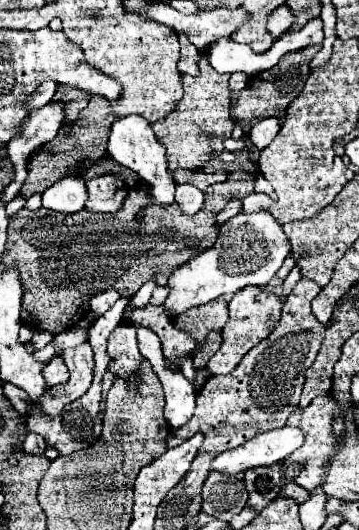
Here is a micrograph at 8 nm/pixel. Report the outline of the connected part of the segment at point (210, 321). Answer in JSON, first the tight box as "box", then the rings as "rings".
{"box":[171,297,229,357],"rings":[[[223,297],[213,299],[207,305],[201,307],[191,307],[189,311],[181,313],[179,317],[173,317],[171,321],[175,323],[177,329],[189,333],[191,337],[195,337],[197,347],[191,351],[191,357],[195,355],[195,351],[199,347],[203,347],[207,333],[211,331],[221,331],[223,325],[227,323],[229,315],[227,315],[227,301]]]}

